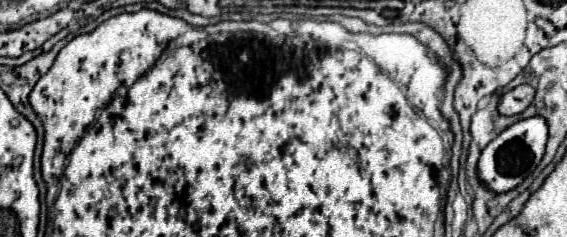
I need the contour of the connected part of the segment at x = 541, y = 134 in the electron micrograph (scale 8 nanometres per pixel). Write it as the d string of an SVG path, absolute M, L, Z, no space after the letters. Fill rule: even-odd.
M541 116L525 118L511 124L483 148L479 164L477 164L479 180L491 192L507 192L519 186L525 180L525 176L531 174L535 166L541 162L543 152L545 152L545 142L547 142L547 124Z

